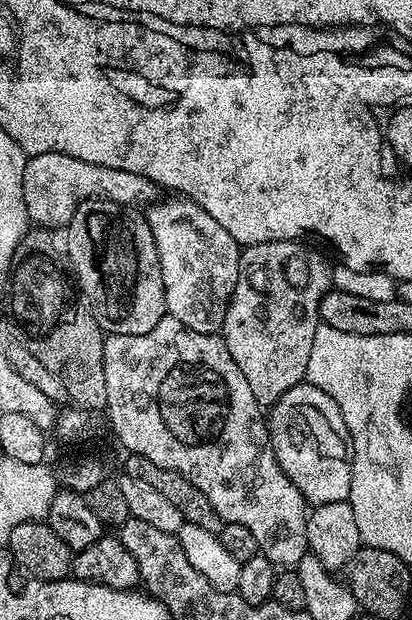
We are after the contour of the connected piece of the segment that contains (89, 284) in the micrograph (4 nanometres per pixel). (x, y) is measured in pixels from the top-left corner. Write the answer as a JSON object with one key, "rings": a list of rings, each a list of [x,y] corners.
{"rings":[[[83,200],[77,206],[76,213],[72,216],[72,221],[66,225],[67,232],[68,248],[66,247],[66,255],[70,261],[71,271],[74,273],[74,279],[79,291],[82,293],[83,299],[86,301],[92,316],[96,319],[101,329],[105,333],[114,336],[118,334],[130,334],[133,336],[134,334],[146,334],[150,330],[154,330],[154,326],[158,326],[158,322],[166,315],[166,294],[164,293],[164,283],[162,282],[162,266],[158,258],[158,246],[154,242],[154,234],[148,225],[147,215],[135,207],[119,204],[118,202],[110,202],[109,200]]]}

